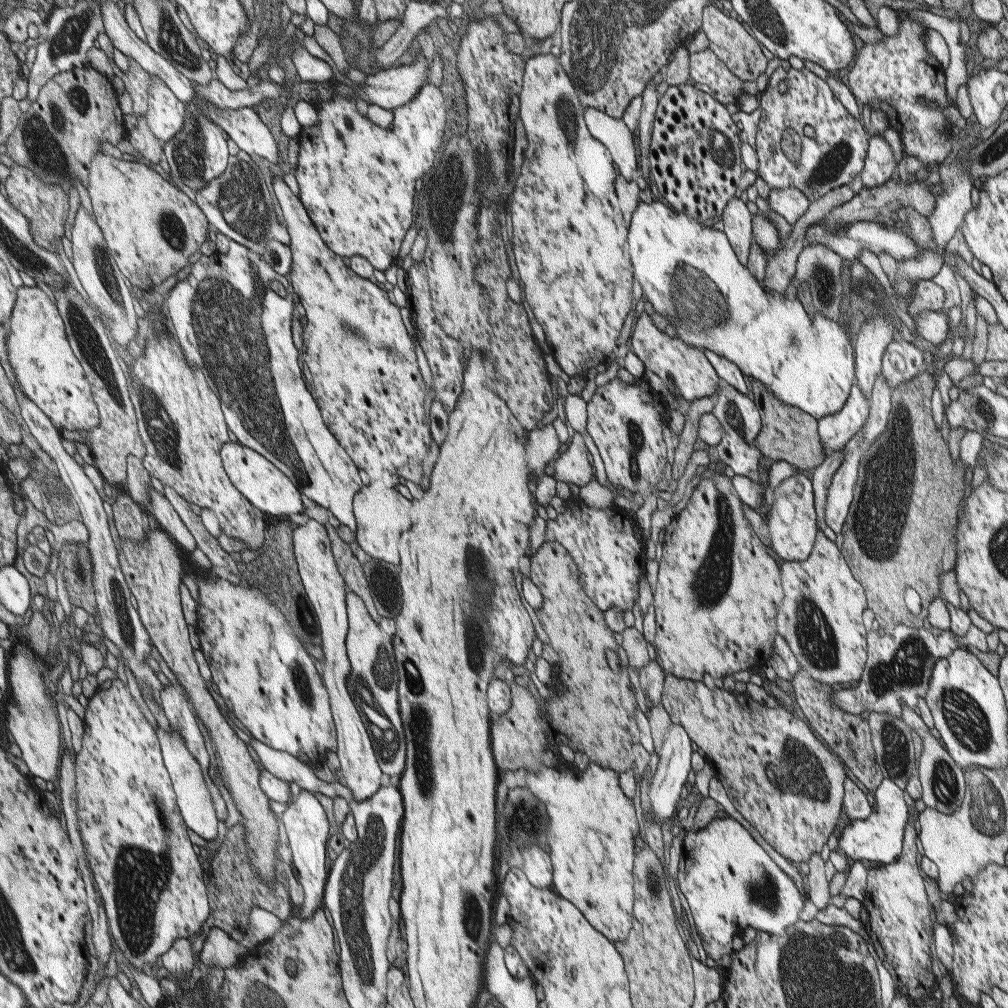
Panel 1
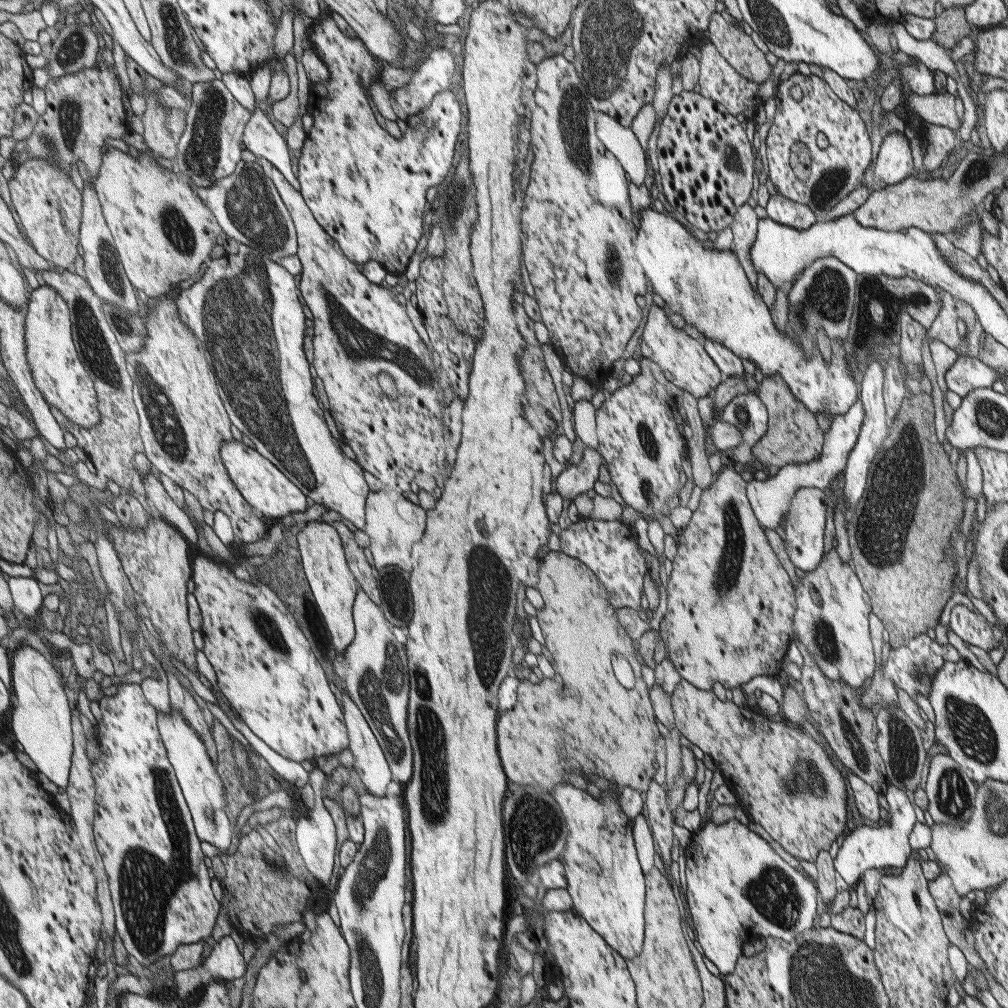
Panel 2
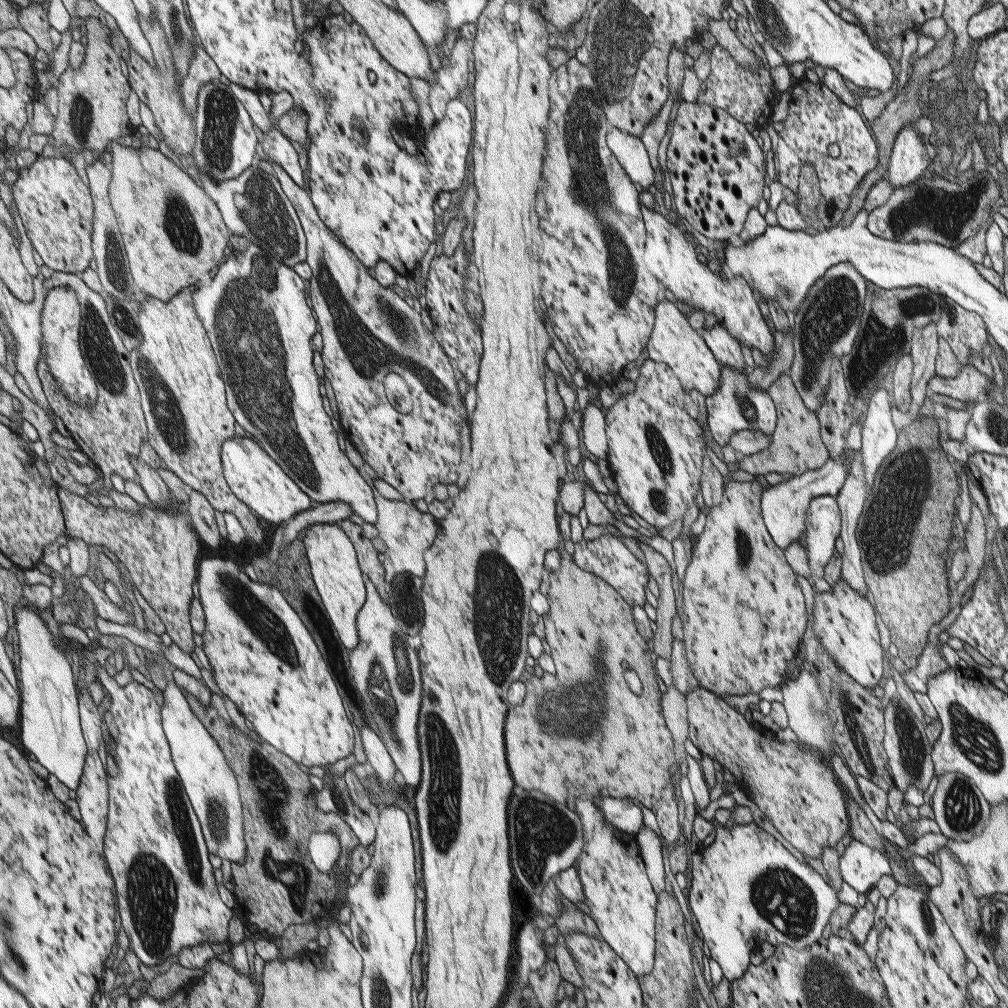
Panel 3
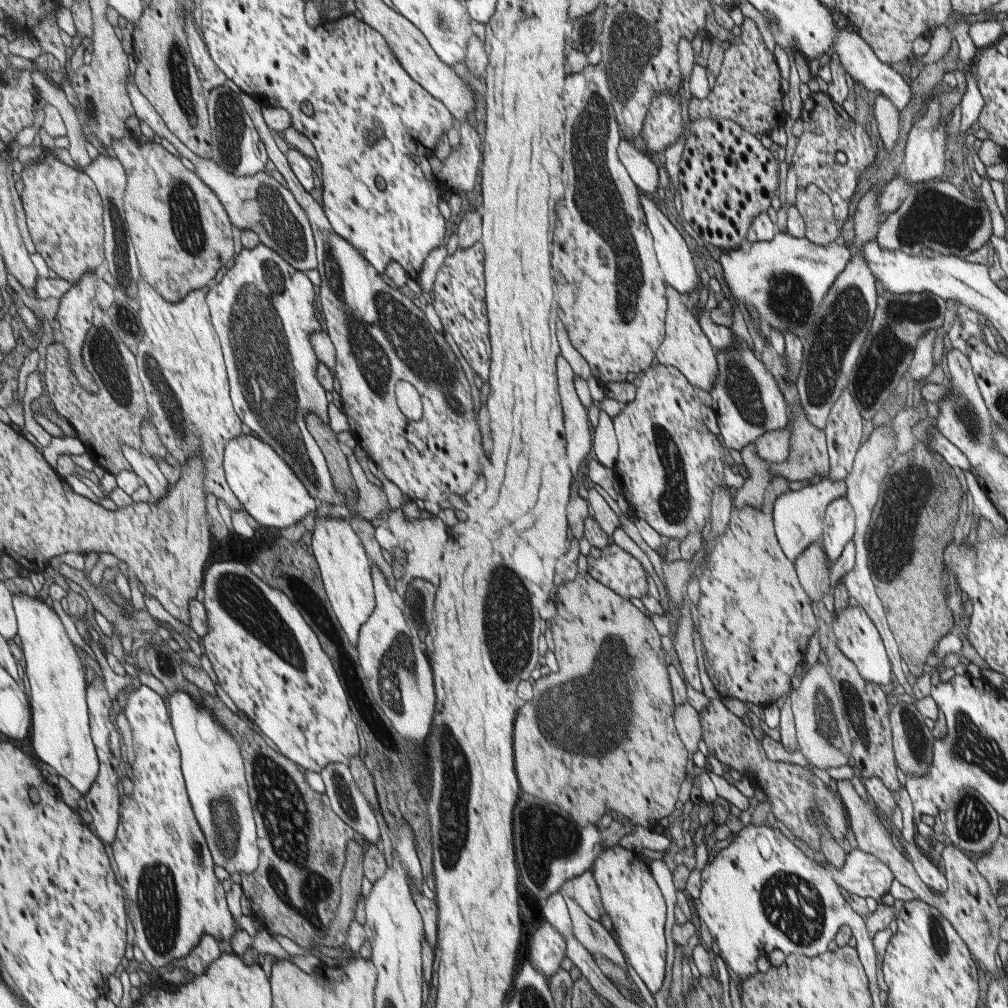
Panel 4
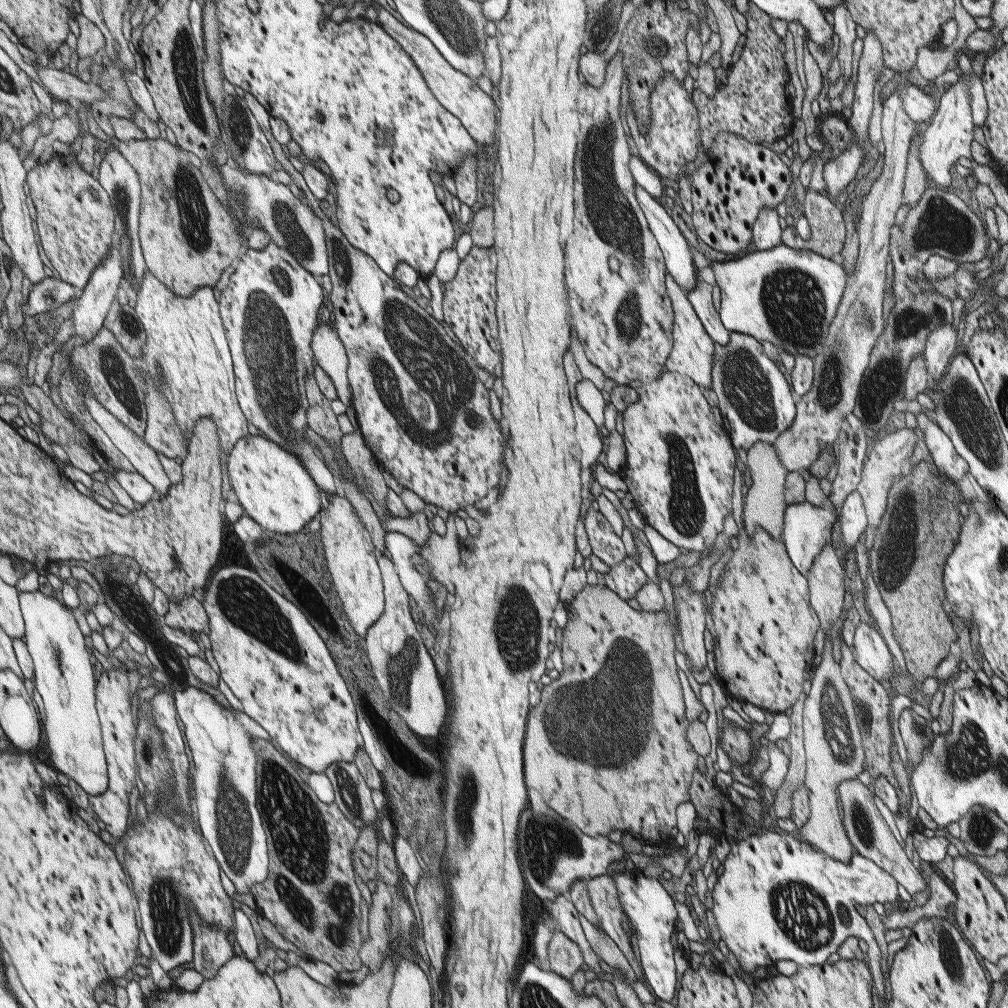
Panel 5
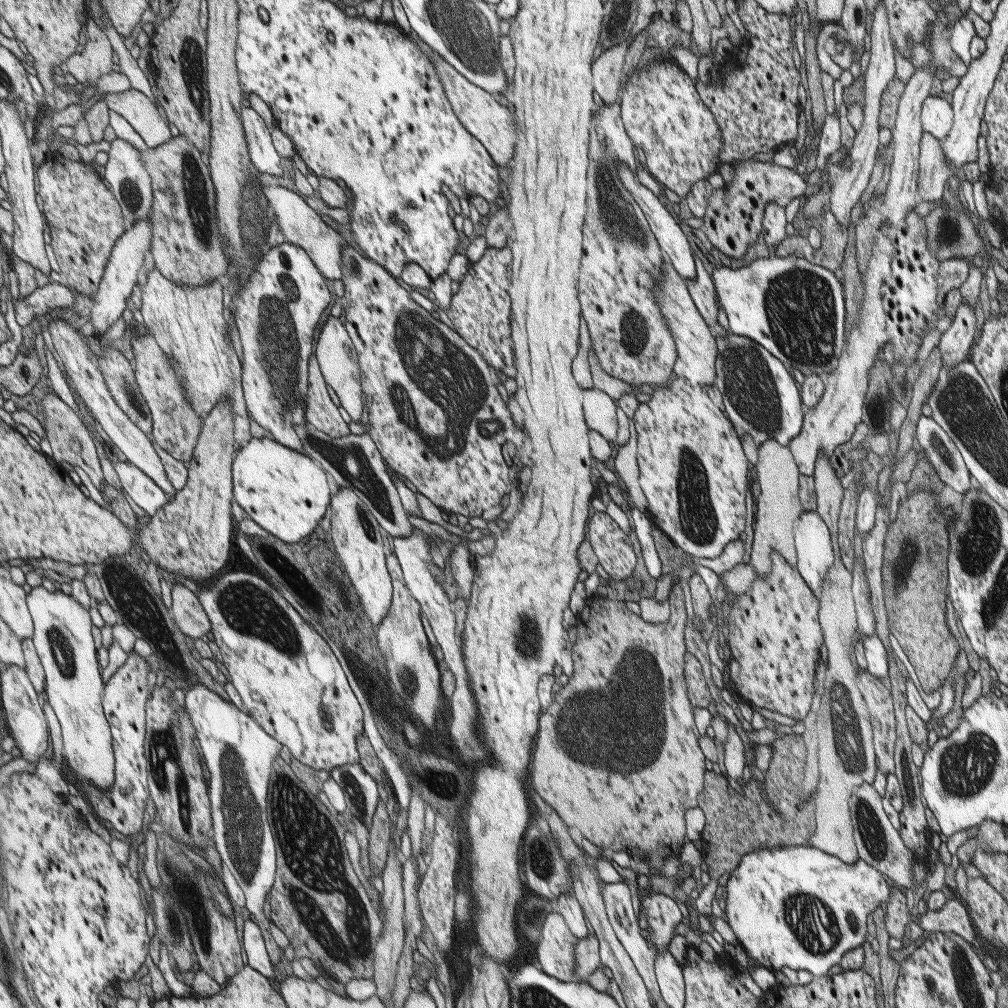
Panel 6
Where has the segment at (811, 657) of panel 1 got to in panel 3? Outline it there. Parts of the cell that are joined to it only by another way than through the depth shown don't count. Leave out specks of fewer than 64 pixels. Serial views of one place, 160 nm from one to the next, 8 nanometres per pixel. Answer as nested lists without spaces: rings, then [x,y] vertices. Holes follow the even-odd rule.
[[[839,580],[833,588],[827,588],[825,594],[819,594],[819,600],[815,600],[814,635],[840,670],[865,688],[874,687],[883,676],[883,652],[873,618],[873,606],[843,580]]]

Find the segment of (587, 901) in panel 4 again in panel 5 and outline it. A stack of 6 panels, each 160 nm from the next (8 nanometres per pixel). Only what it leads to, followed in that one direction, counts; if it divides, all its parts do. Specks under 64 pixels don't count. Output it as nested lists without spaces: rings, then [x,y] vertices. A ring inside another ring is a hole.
[[[609,874],[595,876],[586,881],[586,887],[591,906],[597,915],[599,929],[603,930],[603,933],[609,936],[609,939],[616,944],[619,951],[625,956],[629,967],[635,973],[636,980],[643,983],[647,991],[652,993],[641,968],[639,968],[639,962],[633,956],[631,946],[629,945],[629,936],[625,934],[626,929],[623,928],[623,925],[628,924],[627,917],[620,905],[613,879]]]

